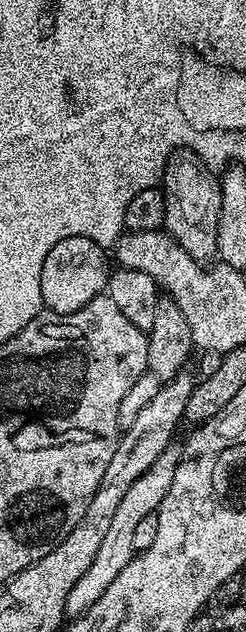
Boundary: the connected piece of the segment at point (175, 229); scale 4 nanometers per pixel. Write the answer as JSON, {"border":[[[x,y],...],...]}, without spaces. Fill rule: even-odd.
{"border":[[[173,154],[164,167],[162,191],[166,198],[164,228],[168,235],[173,236],[178,246],[195,260],[211,261],[218,246],[218,214],[222,214],[219,179],[195,155]]]}

